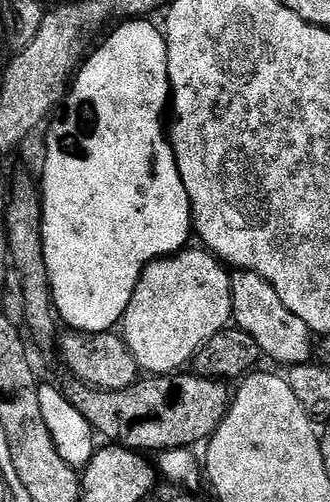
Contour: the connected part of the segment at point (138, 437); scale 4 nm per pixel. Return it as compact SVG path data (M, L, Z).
M175 372L161 376L146 376L129 386L127 390L95 390L85 382L70 380L64 386L64 393L76 409L86 418L88 424L99 435L111 443L133 452L154 450L161 452L172 449L194 448L197 442L205 443L220 428L224 416L230 411L232 390L227 383L213 378L202 378L193 372Z

